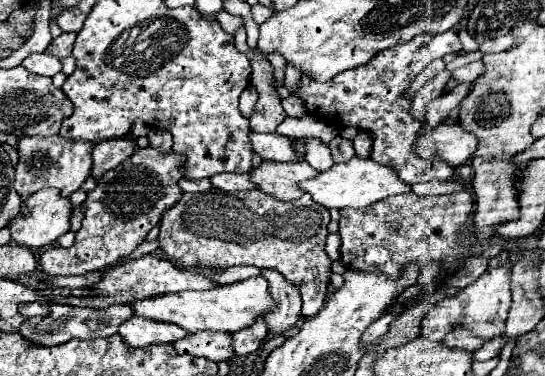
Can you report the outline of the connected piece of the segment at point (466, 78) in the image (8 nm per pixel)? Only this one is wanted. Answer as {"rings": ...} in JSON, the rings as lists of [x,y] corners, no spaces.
{"rings":[[[472,62],[468,66],[462,66],[462,68],[454,70],[452,72],[452,78],[458,84],[472,84],[480,74],[482,74],[482,62]]]}

